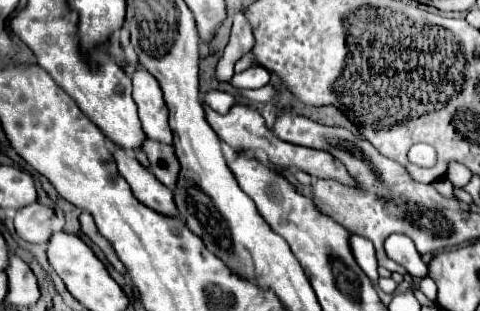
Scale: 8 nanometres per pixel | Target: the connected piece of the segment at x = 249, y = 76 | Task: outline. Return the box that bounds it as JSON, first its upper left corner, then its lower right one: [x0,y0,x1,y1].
[230,66,270,90]

